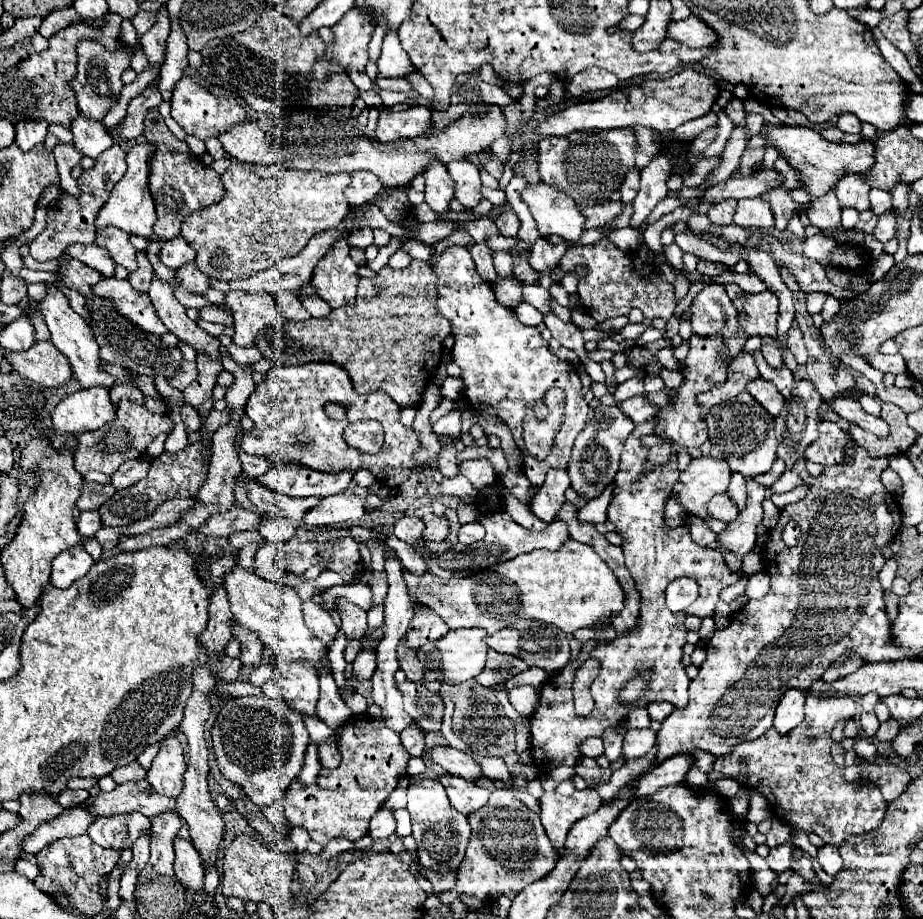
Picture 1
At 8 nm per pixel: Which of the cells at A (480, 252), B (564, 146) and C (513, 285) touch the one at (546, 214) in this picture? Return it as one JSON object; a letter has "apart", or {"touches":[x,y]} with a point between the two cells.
{"A":"apart","B":{"touches":[561,191]},"C":"apart"}

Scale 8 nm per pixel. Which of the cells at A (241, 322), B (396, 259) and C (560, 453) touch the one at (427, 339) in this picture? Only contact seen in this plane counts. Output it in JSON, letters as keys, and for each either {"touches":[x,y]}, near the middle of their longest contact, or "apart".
{"A":{"touches":[260,331]},"B":{"touches":[401,268]},"C":{"touches":[436,297]}}

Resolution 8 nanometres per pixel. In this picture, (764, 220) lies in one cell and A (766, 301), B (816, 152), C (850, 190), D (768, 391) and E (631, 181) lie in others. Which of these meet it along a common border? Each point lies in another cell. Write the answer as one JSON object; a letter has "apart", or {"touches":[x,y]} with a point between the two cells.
{"A":"apart","B":"apart","C":"apart","D":"apart","E":"apart"}

